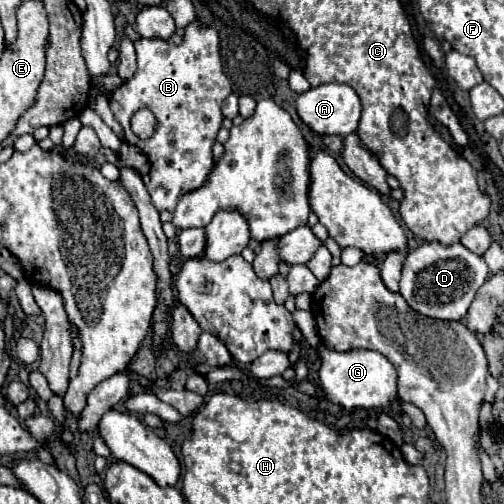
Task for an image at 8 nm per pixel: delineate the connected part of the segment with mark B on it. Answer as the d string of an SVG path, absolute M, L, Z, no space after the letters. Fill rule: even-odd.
M192 21L184 29L182 45L170 45L164 39L136 39L138 69L134 77L122 83L110 95L110 107L122 125L124 141L136 145L150 159L148 193L152 205L162 211L174 211L178 199L208 181L214 169L212 145L222 127L222 101L232 93L232 83L224 75L220 59L220 39L214 27ZM138 109L150 109L156 117L154 135L140 139L130 129L130 119Z

